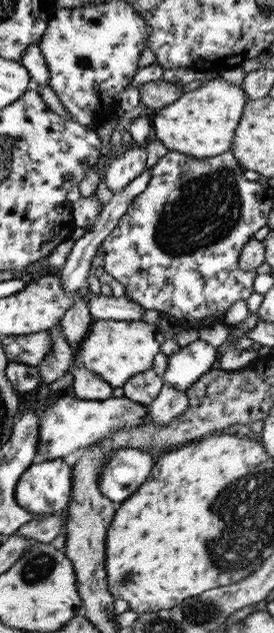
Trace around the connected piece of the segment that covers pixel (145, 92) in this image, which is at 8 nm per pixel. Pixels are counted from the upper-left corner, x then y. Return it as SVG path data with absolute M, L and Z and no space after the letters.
M163 79L150 81L135 87L140 95L140 103L148 106L153 113L157 109L167 107L184 94L183 85L166 82Z

